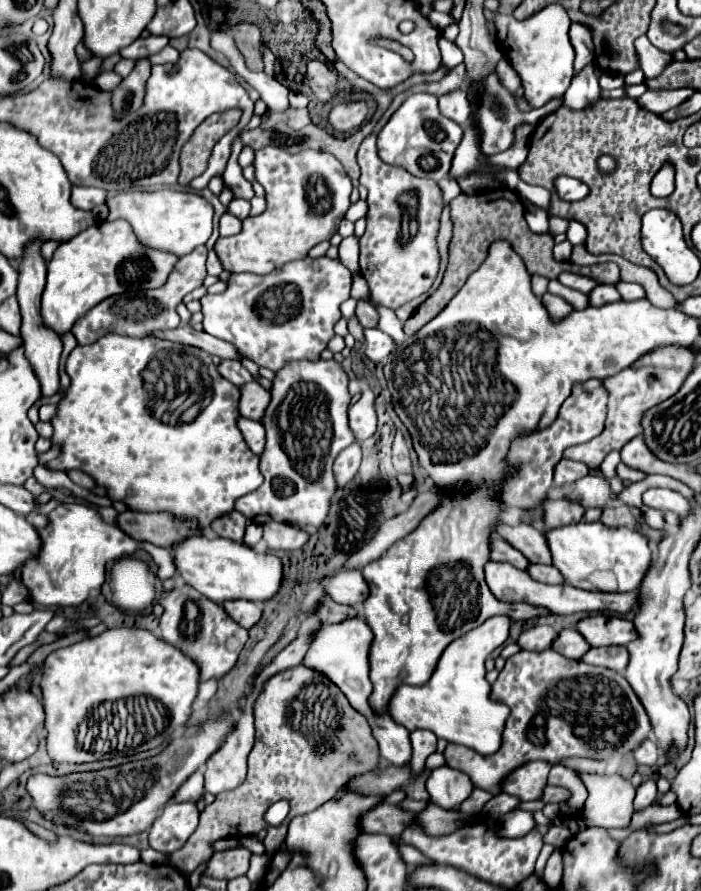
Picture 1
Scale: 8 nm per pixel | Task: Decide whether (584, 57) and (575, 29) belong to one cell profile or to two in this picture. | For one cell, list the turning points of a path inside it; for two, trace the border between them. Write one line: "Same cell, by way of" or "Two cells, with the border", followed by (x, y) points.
Same cell, by way of (581, 48)

